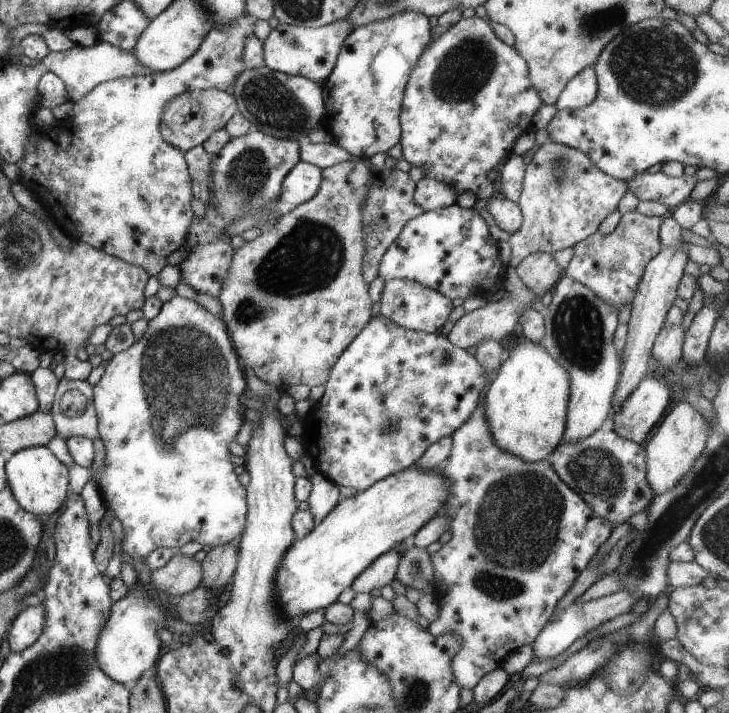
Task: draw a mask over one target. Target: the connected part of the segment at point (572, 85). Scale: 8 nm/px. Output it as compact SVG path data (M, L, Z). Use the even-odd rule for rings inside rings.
M593 65L585 66L579 74L575 74L559 94L554 103L557 110L579 110L589 106L596 98L597 84Z

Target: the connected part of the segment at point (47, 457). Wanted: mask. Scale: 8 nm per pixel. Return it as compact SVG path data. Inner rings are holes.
M37 445L15 451L4 462L4 469L13 498L23 510L35 516L45 518L57 511L69 491L67 468L45 446Z

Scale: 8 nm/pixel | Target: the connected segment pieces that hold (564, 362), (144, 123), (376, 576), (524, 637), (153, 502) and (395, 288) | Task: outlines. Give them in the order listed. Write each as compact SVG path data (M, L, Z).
M561 276L542 315L545 336L540 345L565 370L569 382L566 424L561 442L577 442L607 425L611 417L611 394L620 372L620 354L613 346L618 314L589 288Z
M247 13L243 14L239 20L235 20L231 26L225 26L225 28L223 28L223 26L213 26L213 28L204 35L203 41L197 46L197 50L195 50L187 60L181 62L179 66L172 70L149 74L148 76L117 78L95 86L93 90L89 90L87 94L83 94L83 97L79 98L79 100L71 101L69 99L68 102L71 104L71 109L63 120L54 119L49 126L33 127L31 134L27 136L25 148L23 148L23 156L21 156L16 163L19 169L17 181L31 191L47 216L51 218L57 227L72 242L85 241L89 246L111 256L115 256L115 258L119 258L123 260L123 262L127 262L127 264L141 266L143 270L146 270L146 274L149 274L149 277L156 276L161 268L165 266L167 257L175 252L175 250L179 250L181 246L185 246L185 240L187 240L187 234L189 234L189 226L191 226L191 220L194 218L190 204L193 199L191 178L187 171L184 153L181 152L179 148L175 148L175 146L163 142L161 132L159 132L161 110L163 110L163 106L167 106L169 98L173 98L173 96L177 96L177 94L181 94L181 92L205 89L225 91L227 86L231 86L233 80L235 80L235 76L244 70L241 52L243 52L245 40L253 35L253 26L255 26L255 22L257 22L257 18Z
M409 536L400 544L397 544L395 548L383 552L355 578L349 588L356 594L368 594L371 590L380 590L389 585L395 576L395 570L397 570L401 554L403 554L405 548L409 548L412 545L413 542L411 536Z
M482 400L451 438L449 456L435 469L449 485L447 500L438 515L449 518L451 538L429 556L438 612L425 630L432 637L451 632L461 638L457 657L451 661L451 674L460 690L470 691L483 674L501 666L507 653L533 642L550 620L559 598L567 594L575 578L610 536L613 526L599 518L557 477L547 459L523 462L493 446L483 418Z
M177 295L161 304L157 314L148 320L145 332L141 338L136 339L125 350L113 354L104 367L100 380L92 386L93 406L97 420L98 438L104 446L104 467L100 471L90 470L88 480L94 482L101 500L103 508L113 514L121 524L122 539L121 552L129 556L132 561L145 560L155 549L163 547L173 551L178 550L186 543L193 541L207 545L211 548L217 546L227 546L233 542L237 536L241 535L245 526L246 500L245 487L239 483L239 478L233 472L231 464L231 452L229 452L229 442L233 441L235 434L243 424L242 406L239 403L239 396L247 392L245 376L241 360L233 350L228 332L224 322L205 308L199 306L193 300L187 300Z
M393 278L384 282L379 299L379 315L403 330L421 334L438 332L452 310L451 300L447 296L407 278Z

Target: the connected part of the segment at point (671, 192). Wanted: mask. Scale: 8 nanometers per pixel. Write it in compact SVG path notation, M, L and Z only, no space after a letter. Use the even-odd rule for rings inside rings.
M639 172L626 181L627 190L639 201L654 201L667 210L674 210L690 200L690 193L697 184L694 176L683 174L679 177L667 176L663 172Z

